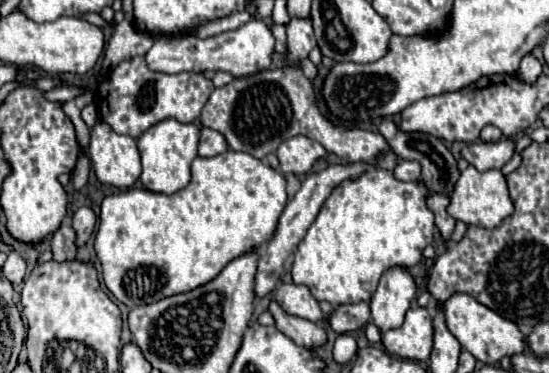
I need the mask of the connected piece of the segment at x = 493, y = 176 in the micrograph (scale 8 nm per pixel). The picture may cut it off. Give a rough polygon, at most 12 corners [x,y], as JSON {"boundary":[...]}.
{"boundary":[[501,170],[461,172],[447,212],[483,228],[513,212]]}

